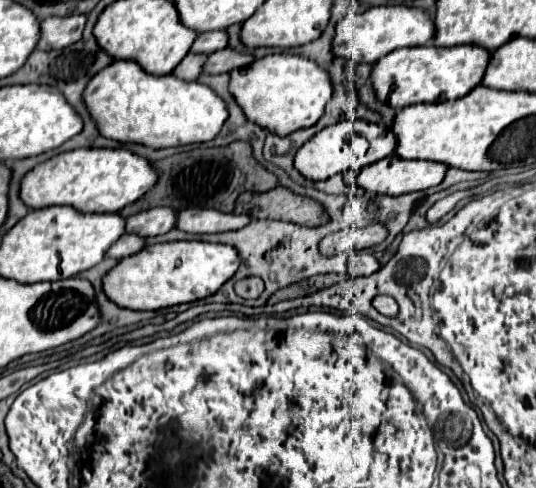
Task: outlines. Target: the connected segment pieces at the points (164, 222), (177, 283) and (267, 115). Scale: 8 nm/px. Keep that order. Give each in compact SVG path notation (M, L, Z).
M150 208L136 216L130 216L126 222L126 232L138 236L158 236L166 234L178 224L178 212L172 208Z
M202 240L152 244L120 260L104 276L104 292L112 302L130 310L160 310L182 302L196 302L212 296L228 282L240 266L240 258L234 246L212 244Z
M270 54L254 60L246 68L232 70L230 76L232 80L228 90L242 106L248 120L278 136L314 126L324 116L324 110L334 94L330 74L314 60L298 54Z

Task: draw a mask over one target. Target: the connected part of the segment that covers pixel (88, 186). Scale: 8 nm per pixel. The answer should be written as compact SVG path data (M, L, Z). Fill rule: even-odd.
M78 148L72 152L58 154L44 164L38 164L22 178L20 196L30 208L46 208L54 204L68 204L80 212L120 212L124 206L140 200L158 180L158 174L146 158L126 148Z

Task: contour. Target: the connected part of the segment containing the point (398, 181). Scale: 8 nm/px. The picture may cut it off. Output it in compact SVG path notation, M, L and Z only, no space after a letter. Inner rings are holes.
M386 156L378 162L374 162L372 166L362 168L360 172L348 172L348 180L350 184L376 192L376 194L388 194L388 196L400 196L400 194L408 194L408 192L416 192L416 190L428 190L438 186L444 176L448 172L448 166L442 162L410 162L404 158L394 158L394 156Z

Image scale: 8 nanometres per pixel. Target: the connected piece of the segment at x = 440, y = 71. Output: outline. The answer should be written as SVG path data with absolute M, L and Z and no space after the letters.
M434 44L398 48L374 64L372 86L378 100L388 102L392 108L404 108L420 102L458 100L482 84L486 62L490 62L490 50L472 44L452 48L442 48Z

